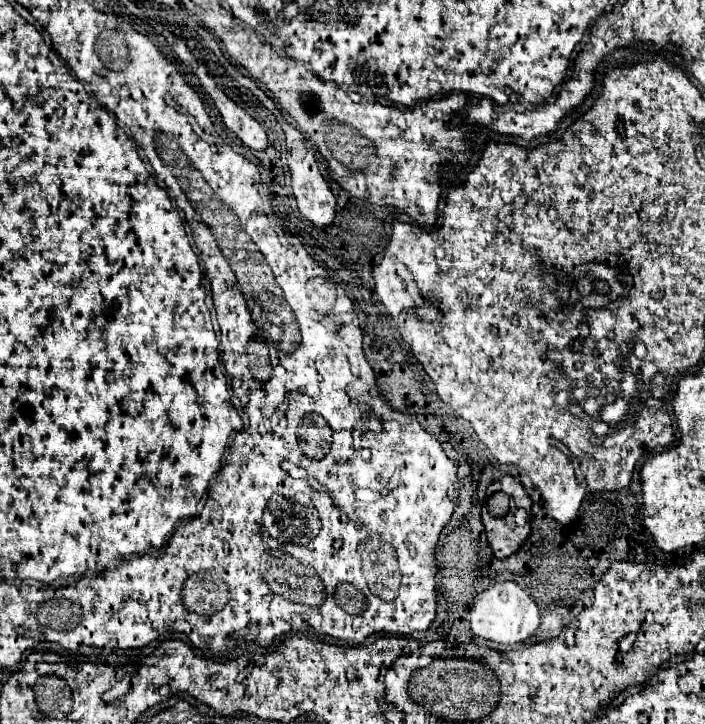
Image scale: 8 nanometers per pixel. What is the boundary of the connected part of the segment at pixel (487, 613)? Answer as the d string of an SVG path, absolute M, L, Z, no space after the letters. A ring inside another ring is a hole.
M498 583L476 596L469 613L469 622L474 635L482 639L490 639L504 645L516 645L536 631L536 627L540 625L540 613L528 591L520 589L516 583Z

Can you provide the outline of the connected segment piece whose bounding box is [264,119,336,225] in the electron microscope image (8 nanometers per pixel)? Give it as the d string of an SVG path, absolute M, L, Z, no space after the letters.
M286 119L284 121L274 121L272 125L266 125L264 127L268 137L270 137L270 145L276 153L274 153L274 159L272 159L272 167L274 163L282 163L286 161L288 165L288 173L290 173L290 183L292 183L292 193L296 197L296 203L298 203L298 209L300 213L312 221L314 225L330 225L332 219L334 219L334 205L336 205L336 199L332 195L332 189L328 185L328 181L322 177L320 169L318 169L318 163L316 163L316 155L314 155L314 149L312 145L308 143L308 139L296 129L292 127Z

